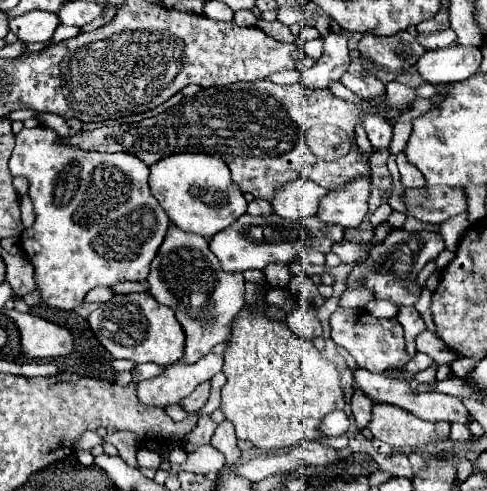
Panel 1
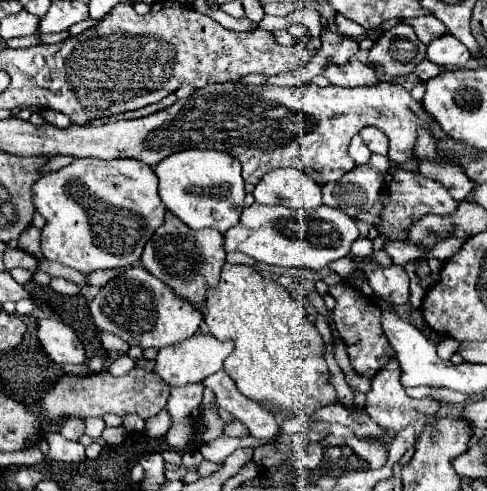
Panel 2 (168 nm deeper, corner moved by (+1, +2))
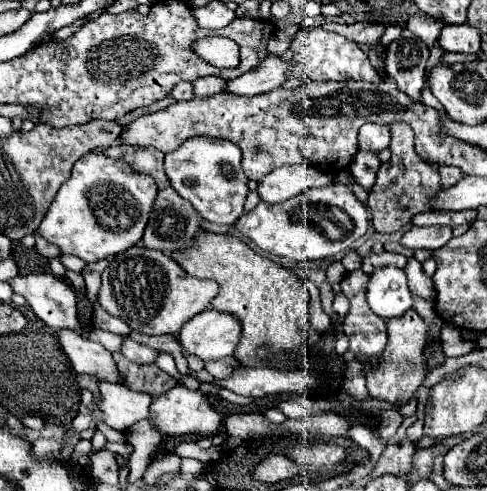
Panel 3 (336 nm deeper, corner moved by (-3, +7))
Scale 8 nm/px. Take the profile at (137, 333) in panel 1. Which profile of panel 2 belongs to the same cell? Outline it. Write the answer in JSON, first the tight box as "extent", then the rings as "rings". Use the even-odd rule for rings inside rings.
{"extent":[90,264,204,350],"rings":[[[140,264],[124,268],[118,278],[100,288],[90,304],[90,312],[98,330],[116,334],[130,346],[140,346],[142,350],[160,350],[192,338],[200,330],[204,318],[194,306],[176,298],[170,286],[148,274]]]}

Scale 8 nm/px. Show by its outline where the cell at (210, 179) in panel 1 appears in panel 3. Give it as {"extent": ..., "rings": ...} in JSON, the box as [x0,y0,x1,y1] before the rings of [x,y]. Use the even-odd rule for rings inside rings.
{"extent":[164,135,248,225],"rings":[[[206,135],[190,137],[178,149],[166,153],[164,167],[176,193],[190,201],[204,219],[220,225],[234,225],[244,213],[248,177],[242,171],[242,151],[232,141]]]}

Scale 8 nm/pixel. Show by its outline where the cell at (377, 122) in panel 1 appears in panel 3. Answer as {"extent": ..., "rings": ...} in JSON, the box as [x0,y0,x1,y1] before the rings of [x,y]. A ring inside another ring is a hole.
{"extent":[358,123,390,153],"rings":[[[366,123],[358,131],[358,149],[380,153],[390,145],[390,127],[378,123]]]}

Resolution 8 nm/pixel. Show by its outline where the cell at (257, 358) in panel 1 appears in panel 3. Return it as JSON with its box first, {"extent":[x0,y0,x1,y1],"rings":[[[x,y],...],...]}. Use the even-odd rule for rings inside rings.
{"extent":[172,233,308,367],"rings":[[[198,233],[190,249],[178,249],[172,259],[190,275],[202,279],[216,279],[220,293],[212,299],[212,309],[232,313],[242,323],[242,337],[234,351],[240,365],[260,367],[262,359],[256,359],[256,349],[260,345],[270,345],[268,359],[280,351],[298,351],[304,343],[304,327],[308,321],[308,289],[304,283],[280,263],[274,263],[258,253],[254,253],[244,241],[228,233]]]}

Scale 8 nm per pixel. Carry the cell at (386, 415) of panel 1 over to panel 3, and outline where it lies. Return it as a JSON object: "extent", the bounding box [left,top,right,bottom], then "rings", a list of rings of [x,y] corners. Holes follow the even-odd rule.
{"extent":[366,309,428,401],"rings":[[[408,309],[402,317],[394,317],[394,321],[386,321],[386,325],[388,343],[380,361],[366,371],[366,387],[370,395],[380,401],[410,401],[420,383],[426,379],[426,359],[422,355],[422,347],[428,337],[428,325],[414,309]]]}

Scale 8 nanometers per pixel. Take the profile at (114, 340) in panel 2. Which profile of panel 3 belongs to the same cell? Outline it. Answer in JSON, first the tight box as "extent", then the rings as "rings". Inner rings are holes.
{"extent":[81,269,101,306],"rings":[[[86,269],[83,270],[81,274],[85,280],[87,297],[92,306],[94,306],[97,301],[98,291],[101,285],[101,275],[96,271],[88,271]]]}

